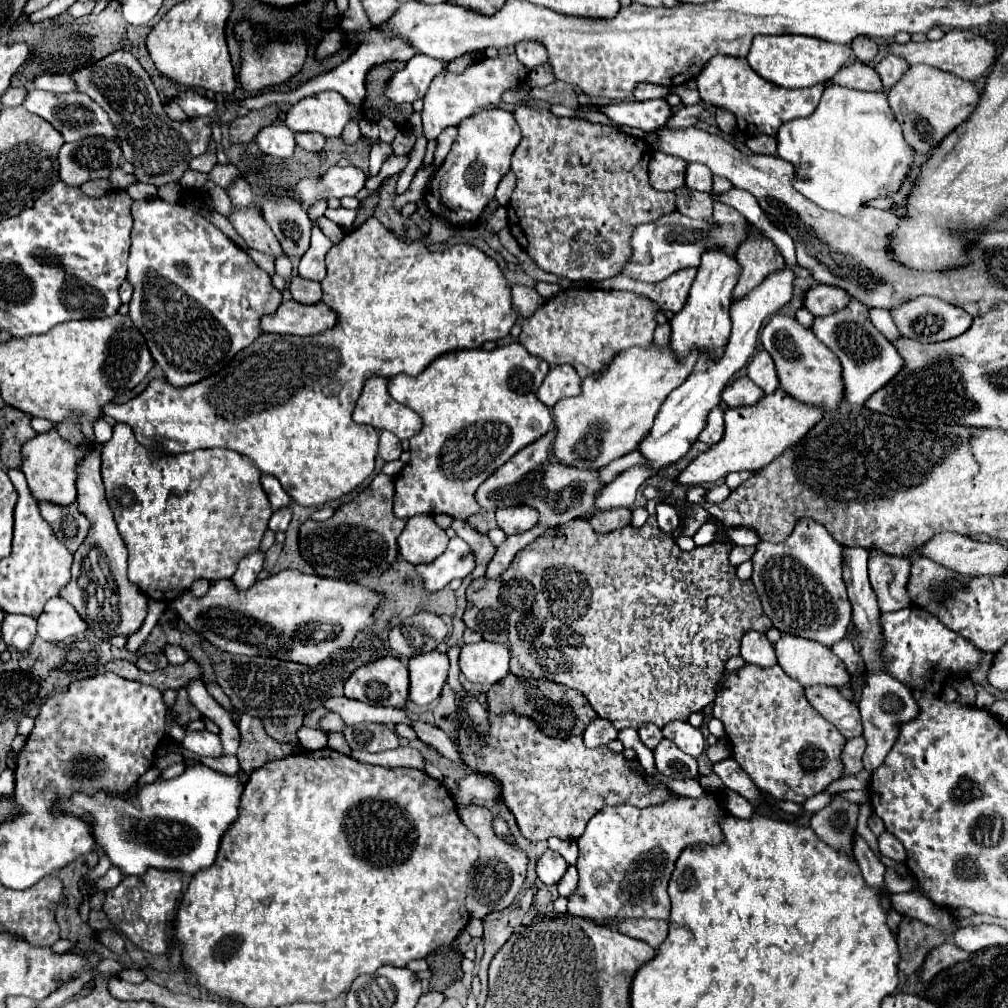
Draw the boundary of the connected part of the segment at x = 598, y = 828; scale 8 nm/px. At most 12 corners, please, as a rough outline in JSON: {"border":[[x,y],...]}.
{"border":[[722,792],[606,806],[568,912],[668,920],[680,852],[724,840]]}

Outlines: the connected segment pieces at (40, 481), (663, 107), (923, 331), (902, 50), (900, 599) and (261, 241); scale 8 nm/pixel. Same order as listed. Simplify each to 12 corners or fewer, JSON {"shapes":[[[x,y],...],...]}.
{"shapes":[[[52,428],[22,448],[36,502],[76,502],[80,448]],[[664,98],[614,102],[600,110],[642,132],[674,114]],[[918,296],[892,308],[904,338],[950,340],[972,316],[950,302]],[[970,30],[942,40],[892,44],[910,64],[930,64],[974,82],[996,46]],[[872,554],[870,584],[882,612],[912,606],[908,558]],[[258,206],[234,208],[230,222],[252,250],[284,254]]]}

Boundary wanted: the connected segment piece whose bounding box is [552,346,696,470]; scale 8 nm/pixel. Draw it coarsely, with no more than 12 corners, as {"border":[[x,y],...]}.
{"border":[[628,348],[554,406],[554,458],[598,470],[636,450],[690,376]]}

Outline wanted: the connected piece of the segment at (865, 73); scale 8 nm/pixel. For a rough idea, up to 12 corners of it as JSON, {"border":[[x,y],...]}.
{"border":[[868,64],[844,66],[826,84],[856,90],[884,90]]}

